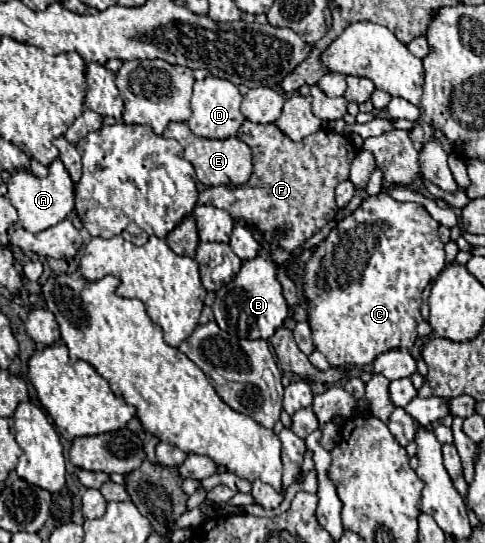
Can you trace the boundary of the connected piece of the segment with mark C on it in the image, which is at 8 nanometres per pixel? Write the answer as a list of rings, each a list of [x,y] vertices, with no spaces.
[[[378,194],[378,196],[368,196],[360,206],[358,210],[354,210],[348,218],[344,218],[330,234],[328,238],[316,246],[312,250],[312,258],[308,260],[306,268],[304,268],[304,298],[308,302],[308,324],[312,328],[312,340],[314,340],[314,346],[316,350],[320,350],[326,360],[330,362],[330,366],[346,366],[346,364],[356,364],[356,366],[368,366],[374,362],[374,356],[382,354],[382,352],[388,352],[388,350],[394,350],[394,348],[400,348],[400,350],[408,350],[414,346],[418,334],[416,334],[416,326],[424,320],[422,318],[422,296],[424,296],[424,290],[428,288],[428,284],[432,280],[438,278],[438,274],[444,270],[446,266],[446,260],[444,260],[444,242],[440,240],[438,236],[438,222],[426,212],[424,206],[420,204],[414,204],[414,202],[398,202],[398,200],[392,200],[390,196],[386,194]]]

